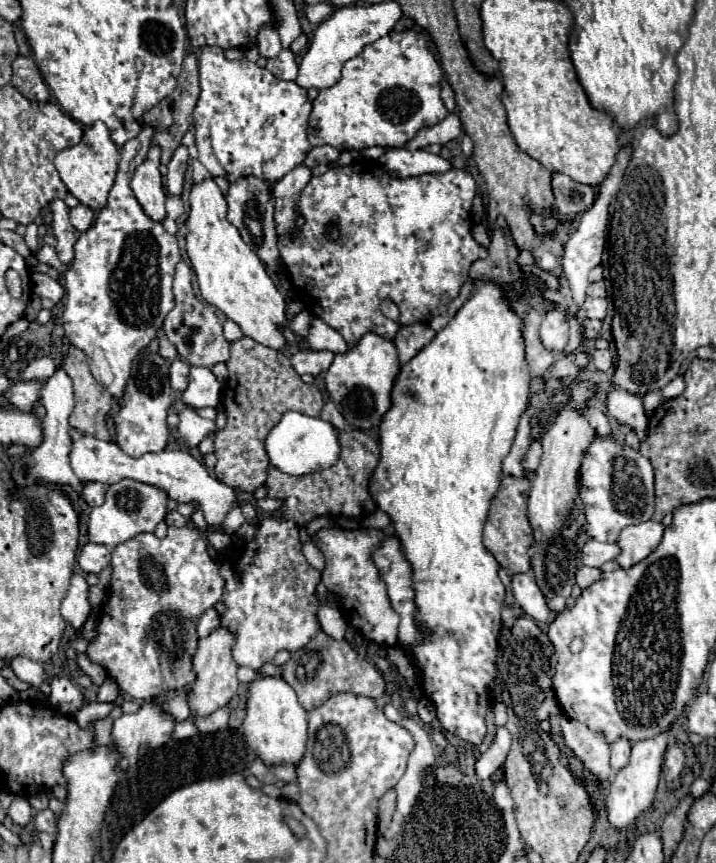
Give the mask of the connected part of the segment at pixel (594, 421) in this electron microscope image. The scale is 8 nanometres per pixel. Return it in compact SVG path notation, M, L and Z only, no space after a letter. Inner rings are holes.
M587 405L583 409L583 417L595 427L595 431L601 435L601 437L607 437L611 435L611 427L609 427L609 421L607 421L607 415L603 411L599 411L597 407L593 405Z

